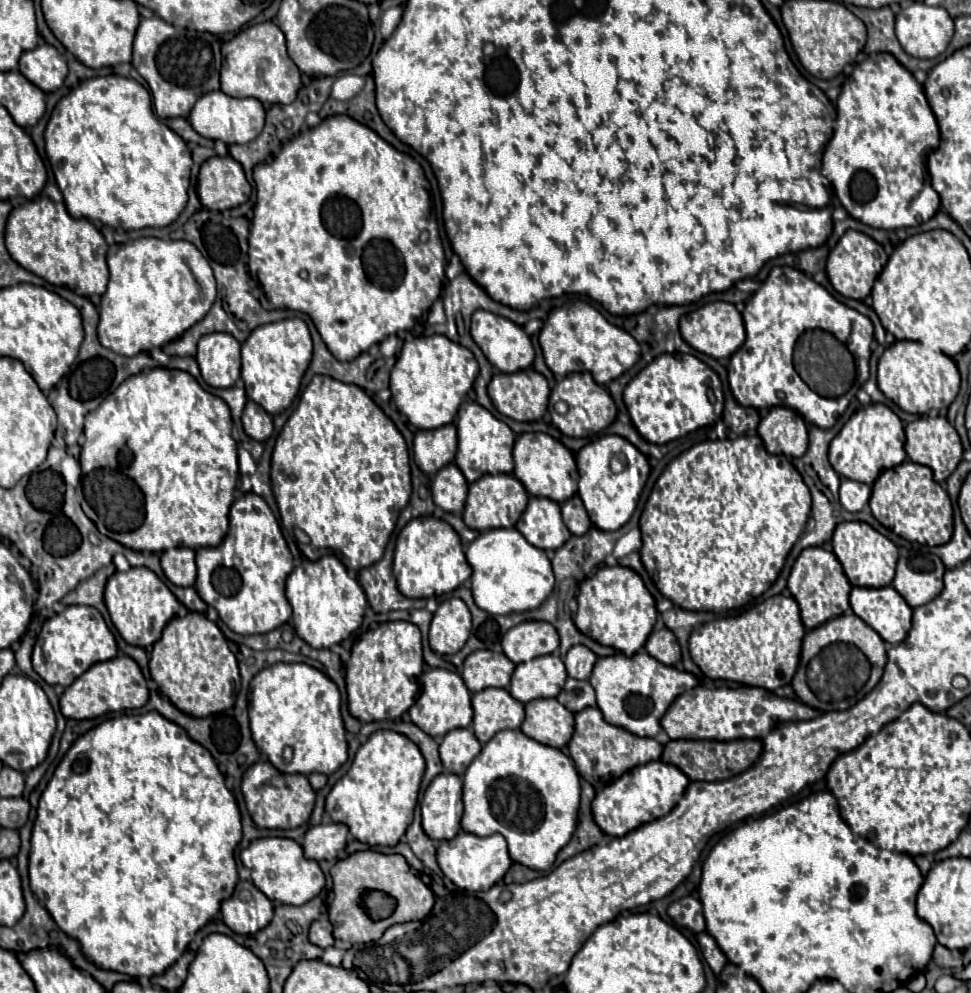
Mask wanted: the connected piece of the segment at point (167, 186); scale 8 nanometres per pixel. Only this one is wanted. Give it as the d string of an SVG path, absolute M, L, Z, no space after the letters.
M108 75L80 82L78 89L62 97L54 107L44 139L56 185L72 217L86 217L88 221L100 221L112 229L122 227L126 231L166 227L178 219L188 203L190 151L182 137L154 117L150 93L134 79Z

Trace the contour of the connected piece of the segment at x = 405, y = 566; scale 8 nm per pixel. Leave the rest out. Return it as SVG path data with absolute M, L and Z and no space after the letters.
M428 515L412 519L400 531L394 551L394 575L404 597L428 599L458 589L472 575L472 567L464 557L458 533L446 521Z

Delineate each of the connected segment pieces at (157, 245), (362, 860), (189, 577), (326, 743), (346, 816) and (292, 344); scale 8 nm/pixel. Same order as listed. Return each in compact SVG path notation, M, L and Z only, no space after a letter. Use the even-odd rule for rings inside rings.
M142 237L108 255L110 281L100 303L98 339L118 355L134 357L178 339L198 323L216 299L216 281L208 261L190 241Z
M358 851L352 853L344 859L340 859L332 871L334 879L334 901L330 905L330 923L334 925L334 937L342 941L352 941L352 943L370 943L382 937L382 933L396 925L396 923L406 923L406 921L420 921L424 919L432 907L434 907L434 893L422 883L418 873L406 863L402 855L382 855L376 851ZM370 891L384 891L386 895L396 899L396 909L394 915L388 919L374 921L370 919L368 909L362 905L362 895Z
M186 547L168 549L160 557L162 571L168 577L170 583L176 583L180 587L192 587L196 581L196 563L194 563L194 551Z
M276 663L268 669L262 669L250 683L252 701L250 701L250 731L256 747L268 757L268 761L282 773L324 773L332 775L348 759L346 729L340 715L340 691L330 677L306 663ZM284 747L294 749L294 759L286 765L282 761Z
M376 731L358 749L350 771L328 793L326 813L334 823L344 823L360 843L394 847L412 823L422 775L424 757L406 735Z
M286 319L254 329L242 343L242 379L246 395L266 413L278 415L288 409L300 391L300 381L312 359L312 337L302 319Z

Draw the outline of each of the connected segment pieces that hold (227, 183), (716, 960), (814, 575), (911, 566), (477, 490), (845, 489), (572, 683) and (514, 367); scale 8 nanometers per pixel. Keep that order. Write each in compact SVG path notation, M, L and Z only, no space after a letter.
M212 157L200 167L198 197L206 209L232 209L248 201L250 183L232 157Z
M706 931L704 933L698 933L698 945L700 945L700 951L702 951L706 963L710 965L710 969L714 971L714 975L718 975L724 969L724 965L726 965L726 957L718 949L714 937L710 937Z
M822 547L804 549L796 559L792 573L788 577L788 591L800 605L800 615L806 629L814 629L834 617L850 613L850 603L848 603L850 589L852 585L848 583L840 561L834 557L834 553L824 551Z
M900 553L892 587L910 607L920 607L938 597L944 589L944 563L934 553Z
M506 473L486 475L470 485L468 501L466 501L466 509L464 509L464 523L476 531L500 529L500 527L510 529L516 525L516 521L524 513L526 505L528 505L528 493L514 475L506 475Z
M842 479L840 485L840 505L850 511L850 513L858 513L862 511L862 507L868 503L872 495L872 489L866 483L858 483L852 479Z
M572 677L566 679L566 685L556 699L566 705L566 709L570 709L572 713L578 713L586 707L596 707L596 695L592 685L588 681L578 681Z
M480 309L480 311L476 311L472 315L470 333L472 333L472 339L476 341L476 345L486 355L486 359L496 369L500 369L502 373L516 373L516 371L522 371L522 369L526 369L526 367L530 367L534 363L534 347L532 347L530 337L526 335L526 331L520 325L512 323L506 317L498 317L498 315L490 313L490 311Z

